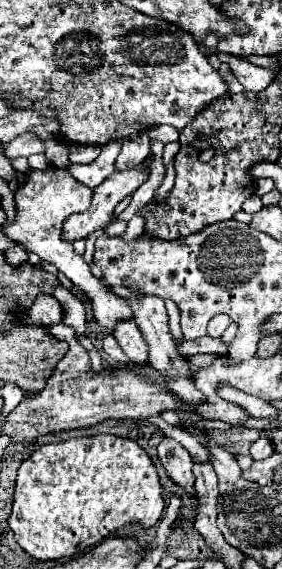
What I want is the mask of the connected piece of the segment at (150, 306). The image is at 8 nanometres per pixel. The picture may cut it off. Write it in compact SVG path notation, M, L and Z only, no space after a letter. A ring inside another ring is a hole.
M126 286L126 290L132 294L132 298L126 298L128 306L132 308L132 314L134 314L134 320L142 332L142 338L144 342L148 344L150 348L150 364L154 370L158 370L168 382L170 382L170 388L184 400L192 402L192 404L198 404L202 402L202 394L198 394L198 390L194 388L194 382L190 378L190 370L184 362L184 358L178 354L176 350L176 344L172 340L172 332L168 328L168 314L166 314L166 308L164 308L164 302L162 298L154 296L154 294L144 294L142 290L138 288L132 288L132 286Z

